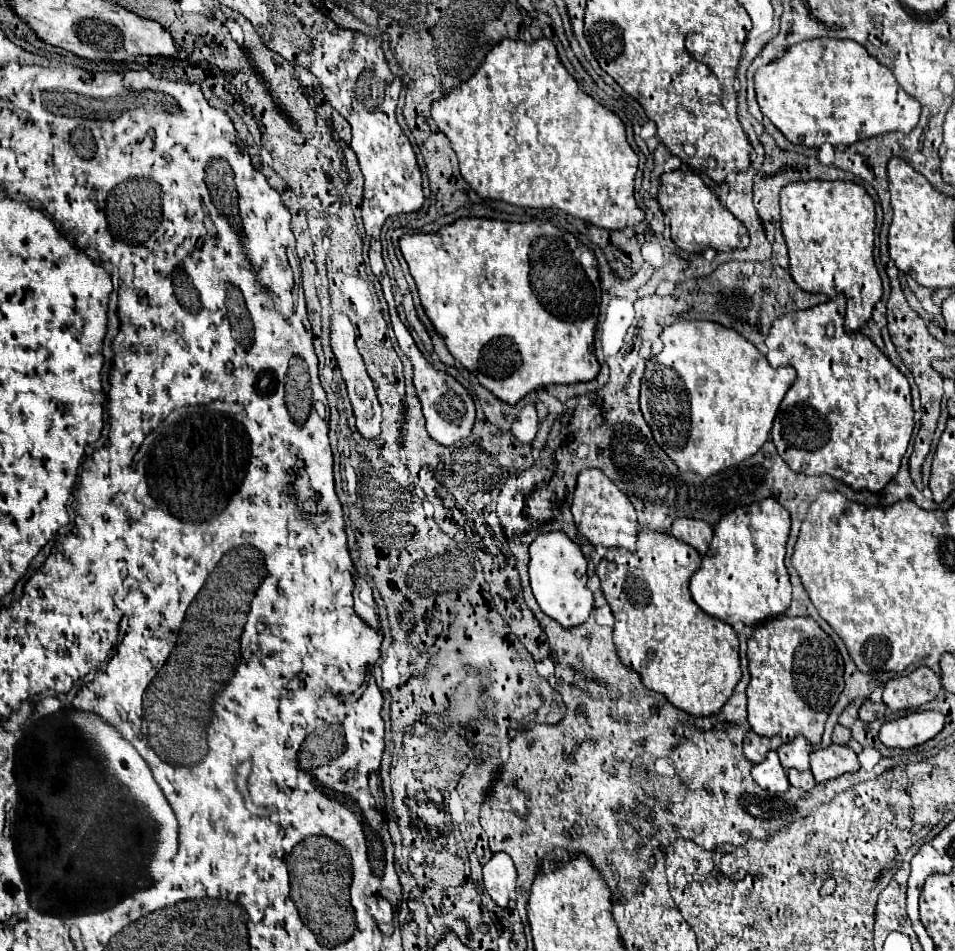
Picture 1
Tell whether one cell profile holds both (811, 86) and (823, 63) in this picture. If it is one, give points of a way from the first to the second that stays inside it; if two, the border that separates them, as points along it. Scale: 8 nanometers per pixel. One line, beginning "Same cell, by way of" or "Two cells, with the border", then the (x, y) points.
Same cell, by way of (820, 76)

